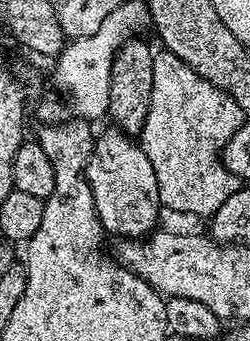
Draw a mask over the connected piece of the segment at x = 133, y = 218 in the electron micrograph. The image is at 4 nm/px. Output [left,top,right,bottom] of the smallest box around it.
[86,126,162,238]

